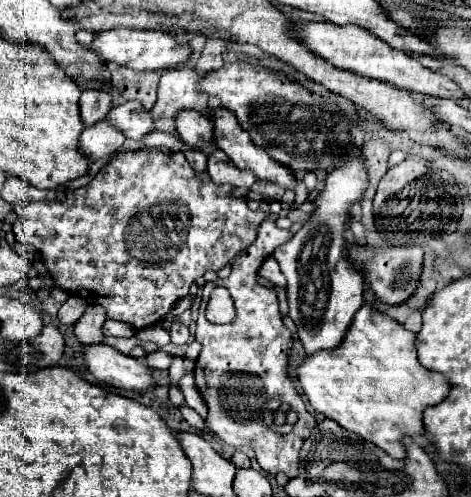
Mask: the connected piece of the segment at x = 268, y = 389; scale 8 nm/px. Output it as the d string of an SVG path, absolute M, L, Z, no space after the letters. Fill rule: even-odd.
M263 220L257 240L247 250L243 250L231 264L231 274L223 280L207 282L203 286L195 332L195 340L203 344L203 350L197 358L195 380L203 400L209 406L209 416L205 424L213 434L217 434L229 446L251 446L263 470L273 474L285 472L289 478L295 478L299 474L301 446L309 438L311 430L317 426L317 420L305 410L305 404L287 372L293 336L281 320L275 288L265 288L257 284L257 270L263 260L269 258L279 244L291 240L291 236L291 230L281 230L275 226L273 220ZM215 286L225 286L235 300L237 316L229 324L211 324L205 318L205 304ZM271 398L289 404L291 410L299 414L299 422L287 436L281 436L269 428L271 412L265 406Z

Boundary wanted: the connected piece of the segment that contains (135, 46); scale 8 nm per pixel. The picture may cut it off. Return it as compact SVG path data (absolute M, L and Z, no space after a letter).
M115 28L109 32L101 32L95 38L95 50L105 58L113 60L119 66L131 70L161 70L161 68L177 68L187 60L191 48L187 44L177 44L171 34L159 30L133 30L133 28Z

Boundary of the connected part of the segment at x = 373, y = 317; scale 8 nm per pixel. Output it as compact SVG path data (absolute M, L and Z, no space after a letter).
M363 304L363 310L355 314L355 322L347 330L347 336L343 338L339 348L331 352L317 352L315 356L307 356L303 364L297 368L297 376L315 412L335 420L347 432L355 432L363 440L373 442L377 448L385 450L395 460L405 458L405 446L403 446L405 436L413 438L425 434L425 424L423 424L425 408L443 402L449 396L449 388L451 388L451 384L443 378L443 374L429 372L419 364L417 350L415 350L415 334L405 330L393 318L377 312L369 304Z

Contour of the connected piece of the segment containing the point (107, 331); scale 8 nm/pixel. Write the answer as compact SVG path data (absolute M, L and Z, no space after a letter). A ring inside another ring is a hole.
M107 318L107 320L103 322L101 332L103 332L105 336L115 336L115 338L131 338L131 336L135 334L135 328L133 328L131 324L127 324L127 322L117 322L117 320Z

